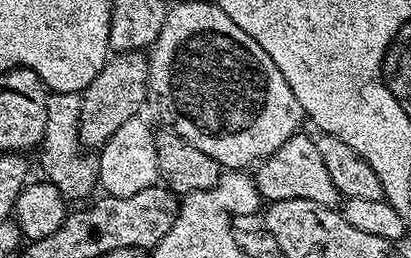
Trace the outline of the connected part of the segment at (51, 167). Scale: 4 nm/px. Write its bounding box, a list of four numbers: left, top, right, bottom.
[39,92,99,201]

